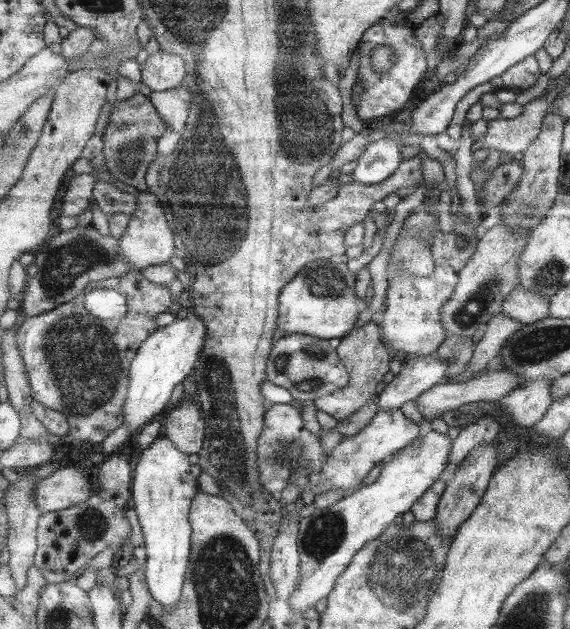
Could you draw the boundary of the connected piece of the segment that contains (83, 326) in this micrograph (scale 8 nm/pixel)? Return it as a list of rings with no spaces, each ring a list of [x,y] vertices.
[[[129,270],[123,276],[91,282],[85,293],[93,289],[114,289],[127,300],[127,316],[119,322],[95,318],[85,307],[85,293],[77,295],[70,302],[63,303],[55,309],[40,315],[22,318],[17,330],[19,351],[22,352],[26,365],[27,379],[35,401],[43,403],[48,409],[55,409],[67,417],[69,422],[69,438],[101,443],[112,431],[123,425],[123,404],[130,391],[131,362],[135,354],[150,335],[158,330],[155,319],[159,313],[167,312],[171,301],[168,284],[155,284],[140,271]]]

